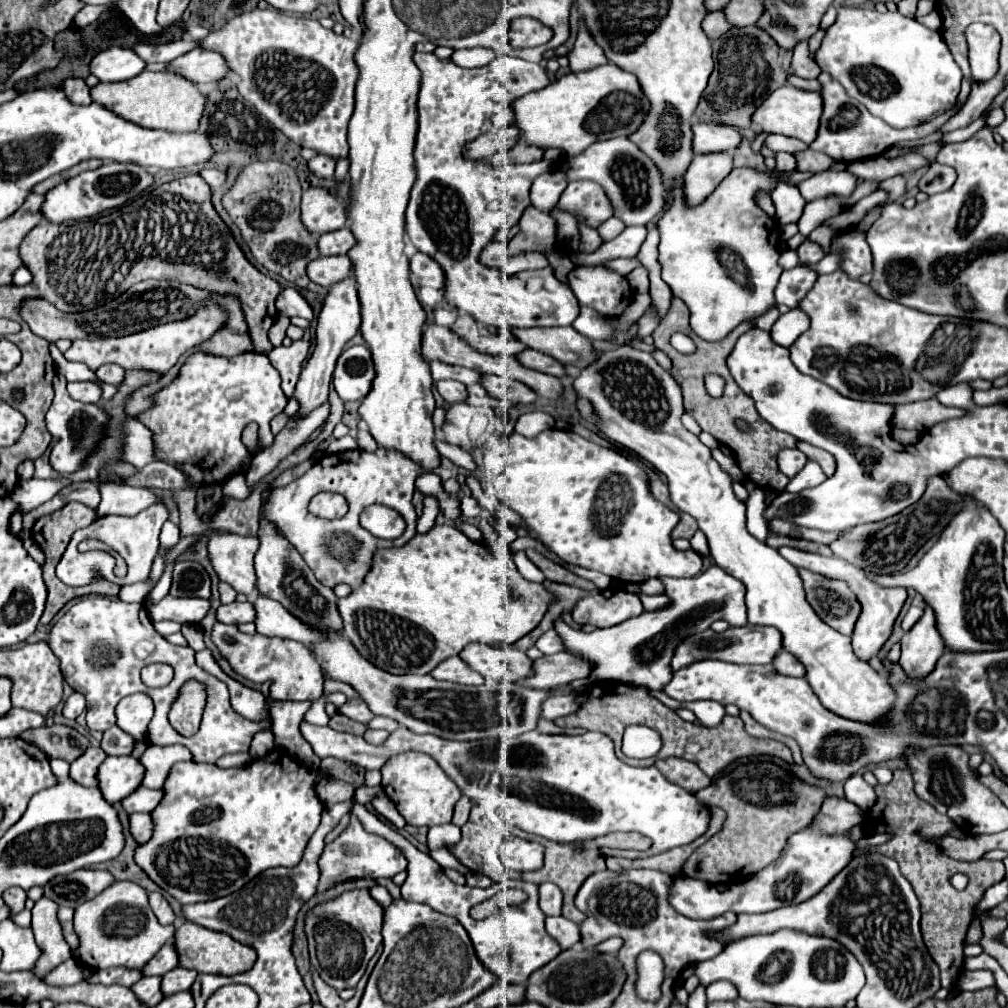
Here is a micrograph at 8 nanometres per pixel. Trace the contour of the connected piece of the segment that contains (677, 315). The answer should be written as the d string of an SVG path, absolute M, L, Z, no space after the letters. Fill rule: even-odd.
M672 298L670 310L666 312L664 320L654 330L652 338L654 338L654 346L660 348L672 360L670 374L680 384L680 388L682 388L686 412L700 424L700 428L704 432L712 434L720 444L728 446L734 452L734 458L736 458L740 470L746 474L748 480L752 480L760 488L776 488L776 490L782 490L788 484L788 478L778 470L776 454L780 450L784 450L784 448L796 448L796 442L798 440L794 436L790 436L790 434L784 434L784 432L774 430L768 422L764 422L758 416L758 412L754 408L754 402L746 394L742 394L742 390L736 386L736 382L732 380L732 376L730 376L730 372L726 368L726 356L734 348L734 342L738 340L740 334L744 334L750 328L752 328L750 322L742 322L742 326L736 326L722 342L706 342L706 340L702 340L698 336L692 336L694 338L694 344L696 344L696 352L692 352L692 354L680 354L678 350L674 350L670 346L670 336L674 332L686 332L686 334L690 334L688 308L686 308L686 304L682 300ZM706 374L718 374L718 376L722 376L726 380L724 394L720 398L710 398L710 394L706 392L706 386L704 386L704 376ZM738 420L748 422L750 424L750 432L740 430L736 426Z

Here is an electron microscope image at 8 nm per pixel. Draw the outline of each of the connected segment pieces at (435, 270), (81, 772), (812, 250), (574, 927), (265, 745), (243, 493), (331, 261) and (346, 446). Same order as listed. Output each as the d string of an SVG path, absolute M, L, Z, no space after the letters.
M416 252L410 260L410 270L418 278L418 286L430 286L430 288L440 288L440 290L444 288L444 272L426 254Z
M88 746L86 754L82 754L80 758L76 758L72 762L70 768L70 776L82 784L82 786L96 786L96 770L102 764L102 760L106 758L104 750L98 746Z
M804 240L798 248L796 248L796 254L798 254L798 260L800 264L816 264L824 258L824 252L820 250L818 244L810 242L810 240Z
M556 916L556 918L546 918L546 932L560 944L562 950L572 948L576 942L580 942L580 930L578 924L570 922L564 916Z
M264 728L253 737L249 754L253 759L263 758L272 748L274 748L274 732L272 728Z
M238 474L238 476L232 476L230 480L226 480L226 484L222 486L222 492L226 496L232 496L232 498L248 498L250 496L250 488L246 486L244 482L244 476Z
M328 256L328 258L316 258L306 266L308 278L318 286L332 286L334 282L346 278L350 274L350 260L346 256Z
M348 434L342 438L332 441L326 452L327 454L338 454L338 452L354 450L356 448L358 448L356 439Z

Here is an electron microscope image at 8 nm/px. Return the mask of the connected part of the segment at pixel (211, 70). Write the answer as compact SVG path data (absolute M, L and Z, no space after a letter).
M200 48L174 58L172 62L168 62L166 70L170 70L194 84L216 82L230 72L220 54L210 52L210 50L200 50Z

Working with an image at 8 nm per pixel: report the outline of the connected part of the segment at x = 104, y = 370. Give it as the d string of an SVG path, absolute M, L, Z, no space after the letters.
M106 364L106 366L98 368L98 378L108 382L108 384L118 386L122 382L122 378L124 378L124 370L120 366L116 366L116 364Z

